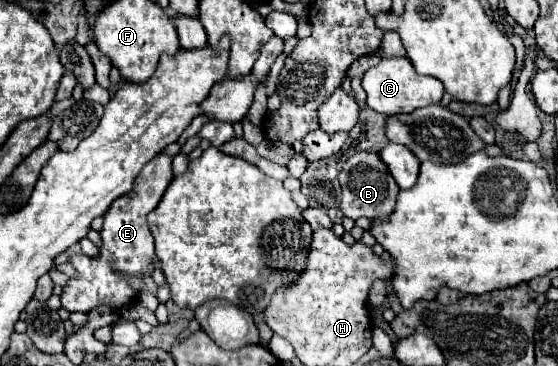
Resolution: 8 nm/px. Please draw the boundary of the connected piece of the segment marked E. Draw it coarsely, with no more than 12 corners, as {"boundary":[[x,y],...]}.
{"boundary":[[158,154],[134,188],[112,202],[90,258],[76,252],[76,276],[62,308],[120,310],[154,260],[146,216],[170,180]]}

